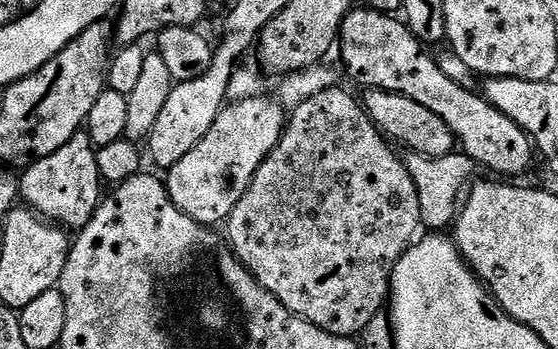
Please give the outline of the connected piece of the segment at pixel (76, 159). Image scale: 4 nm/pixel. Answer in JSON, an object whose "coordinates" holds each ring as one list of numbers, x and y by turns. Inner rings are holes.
{"coordinates":[[85,132,73,135,69,144,61,144,61,148,53,152,53,156,45,156,31,163,19,178,22,201,38,217,48,223,58,224,67,232,83,230,85,224,93,220,93,212,97,212,101,201,99,186,101,187,101,179,97,164,97,148]]}

